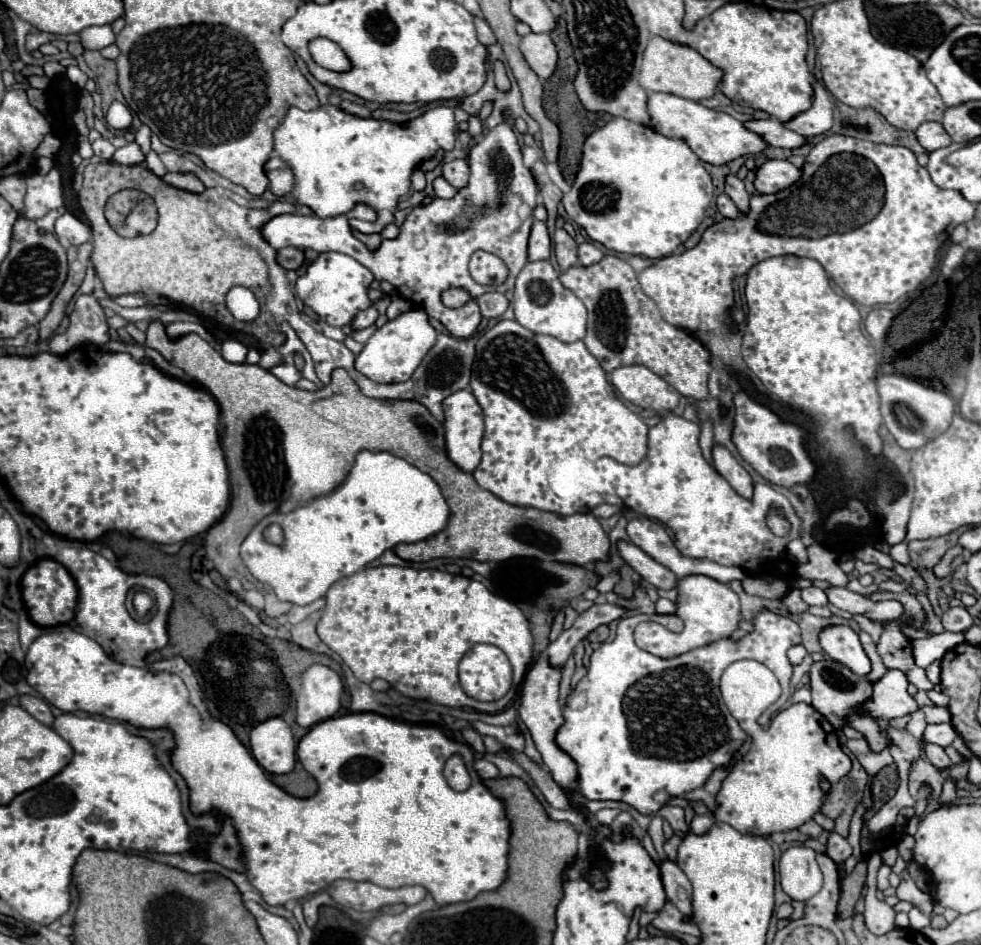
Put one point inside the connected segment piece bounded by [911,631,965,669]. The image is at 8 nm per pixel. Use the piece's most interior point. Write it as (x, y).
(925, 651)

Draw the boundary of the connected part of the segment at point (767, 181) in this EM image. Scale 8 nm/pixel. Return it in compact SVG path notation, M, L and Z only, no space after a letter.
M769 159L755 173L755 187L759 193L779 193L801 177L801 169L789 161Z

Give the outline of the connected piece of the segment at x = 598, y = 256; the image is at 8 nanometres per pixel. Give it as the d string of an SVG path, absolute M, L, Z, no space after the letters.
M581 243L579 245L579 263L589 267L593 263L599 263L603 259L603 251L599 247L595 247L593 243Z

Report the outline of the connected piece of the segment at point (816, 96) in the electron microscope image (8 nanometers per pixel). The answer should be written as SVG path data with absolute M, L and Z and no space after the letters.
M816 79L813 88L811 109L807 109L805 113L801 113L795 119L791 119L789 123L785 123L787 127L791 127L793 131L797 131L803 137L817 137L817 135L827 133L833 127L833 109L831 109L829 91Z

